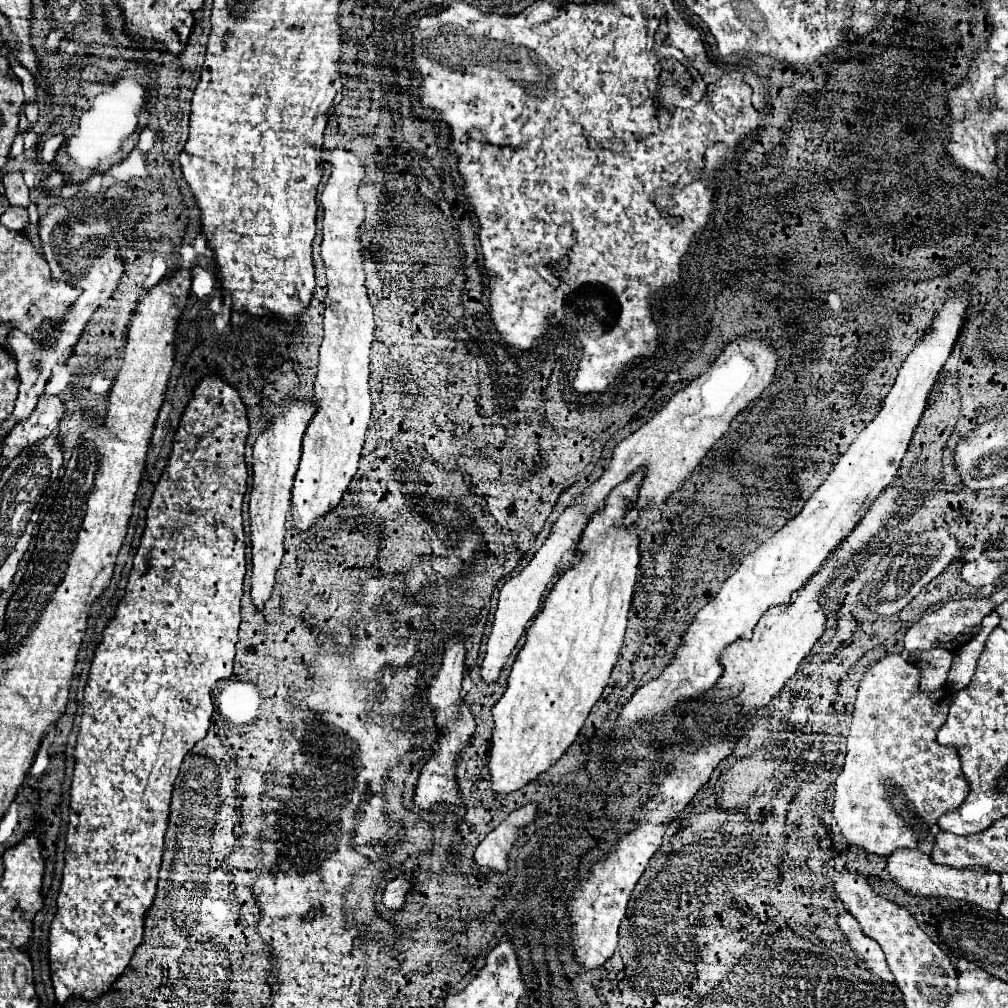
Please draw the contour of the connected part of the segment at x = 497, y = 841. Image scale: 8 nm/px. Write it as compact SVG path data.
M525 804L523 808L511 812L505 822L501 822L493 832L485 836L485 840L475 850L475 864L479 866L481 876L489 876L491 872L507 872L507 860L513 844L517 842L519 830L533 824L537 818L537 804Z

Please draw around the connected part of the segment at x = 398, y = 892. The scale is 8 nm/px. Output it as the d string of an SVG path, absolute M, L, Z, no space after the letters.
M407 874L393 878L391 882L387 882L385 892L383 892L385 908L389 912L401 912L403 904L405 904L405 898L411 892L413 892L413 884L411 884L411 878Z

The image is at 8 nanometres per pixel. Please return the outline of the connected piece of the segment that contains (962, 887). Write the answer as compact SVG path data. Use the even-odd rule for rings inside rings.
M899 848L887 858L887 870L903 890L915 896L943 896L953 900L965 900L985 910L997 910L1001 904L1001 876L985 868L951 868L943 864L933 864L929 862L929 856L919 850Z

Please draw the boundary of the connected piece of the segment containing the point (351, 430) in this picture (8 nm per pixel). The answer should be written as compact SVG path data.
M337 146L331 152L331 178L321 192L321 204L325 208L323 216L323 242L321 242L321 256L327 270L327 308L325 308L325 336L319 350L319 372L315 380L315 398L317 398L317 414L313 422L309 422L303 448L301 448L301 462L293 482L293 498L291 498L291 524L297 528L299 534L307 532L321 516L331 512L343 498L351 478L357 472L359 454L363 448L363 436L369 426L371 418L371 398L369 398L369 348L373 342L373 306L367 296L365 288L365 270L363 270L363 254L361 254L361 234L359 226L365 220L365 204L359 198L359 186L365 178L363 162L353 156L345 146Z

